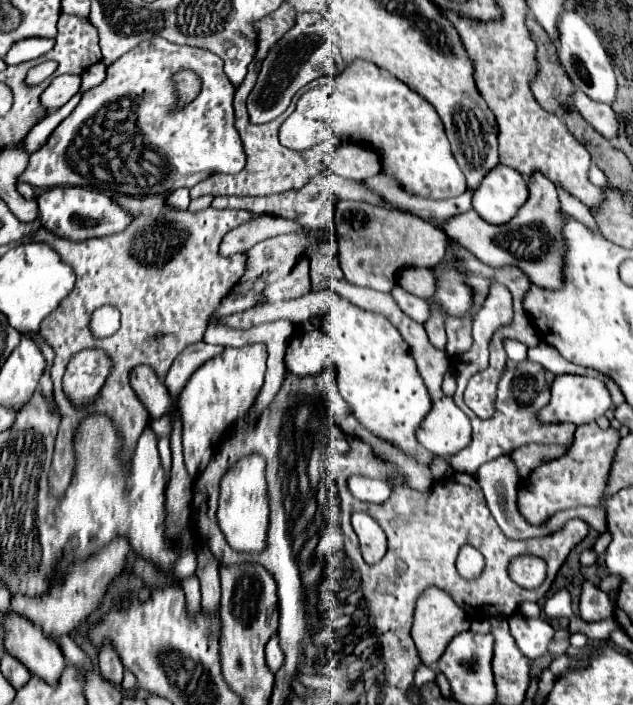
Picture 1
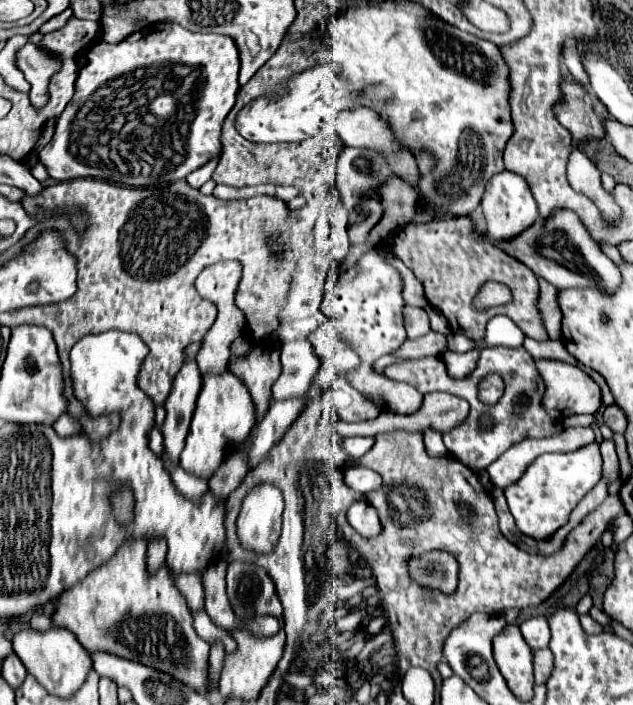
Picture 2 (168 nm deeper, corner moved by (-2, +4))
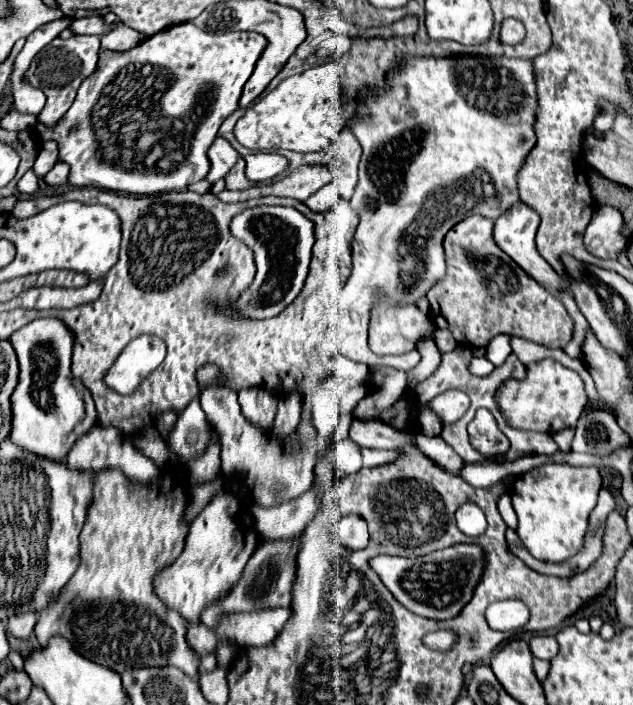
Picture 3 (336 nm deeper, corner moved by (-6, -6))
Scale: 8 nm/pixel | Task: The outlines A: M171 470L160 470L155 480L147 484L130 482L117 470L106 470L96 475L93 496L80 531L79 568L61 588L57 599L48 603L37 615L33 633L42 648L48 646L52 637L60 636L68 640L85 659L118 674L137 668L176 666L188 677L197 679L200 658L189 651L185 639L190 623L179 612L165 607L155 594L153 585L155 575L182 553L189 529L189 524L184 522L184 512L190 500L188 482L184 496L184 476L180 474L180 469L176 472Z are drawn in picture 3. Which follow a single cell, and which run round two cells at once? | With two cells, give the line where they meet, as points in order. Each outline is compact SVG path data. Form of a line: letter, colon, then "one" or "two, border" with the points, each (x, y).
A: one

